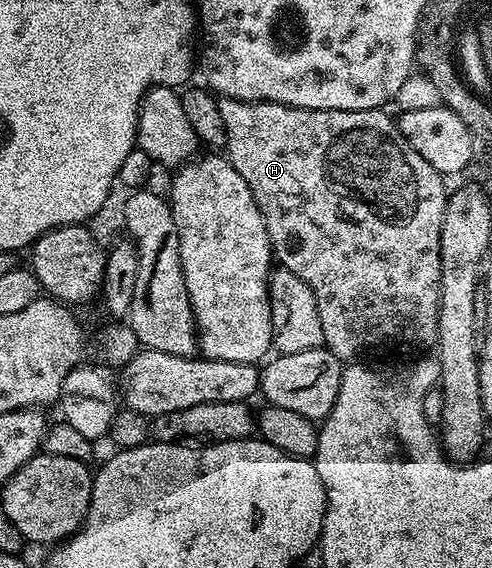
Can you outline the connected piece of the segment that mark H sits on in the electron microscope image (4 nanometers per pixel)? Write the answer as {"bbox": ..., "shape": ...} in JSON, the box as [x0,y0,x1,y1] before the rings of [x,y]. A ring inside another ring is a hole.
{"bbox":[218,98,448,362],"shape":[[[225,98],[219,99],[218,105],[220,106],[220,114],[224,118],[224,126],[228,130],[224,155],[229,160],[230,165],[236,170],[236,174],[240,174],[240,178],[244,178],[244,182],[248,182],[248,190],[252,190],[252,198],[256,198],[256,206],[260,206],[260,214],[264,218],[264,226],[268,230],[273,259],[281,267],[287,268],[292,274],[296,274],[296,278],[300,278],[300,282],[304,282],[312,290],[312,294],[316,298],[318,313],[320,314],[320,326],[324,330],[324,347],[332,354],[336,354],[338,360],[350,362],[357,357],[354,356],[357,352],[366,352],[369,348],[382,348],[385,344],[407,344],[410,348],[416,347],[417,344],[437,345],[438,311],[440,310],[440,226],[444,222],[444,210],[446,209],[446,198],[448,195],[447,181],[432,166],[428,166],[428,162],[424,162],[424,158],[420,158],[420,154],[416,154],[416,150],[412,150],[412,146],[408,146],[404,134],[400,134],[395,117],[393,115],[389,116],[389,111],[381,108],[369,108],[368,110],[293,108],[287,104],[264,104],[252,100],[228,100]]]}

